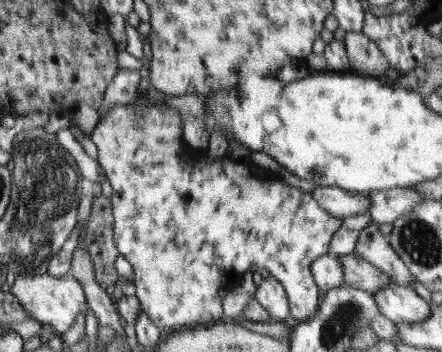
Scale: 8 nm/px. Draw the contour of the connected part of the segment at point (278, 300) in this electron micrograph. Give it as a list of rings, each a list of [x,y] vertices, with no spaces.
[[[270,276],[256,287],[255,299],[268,311],[271,320],[289,320],[290,302],[284,287]]]

